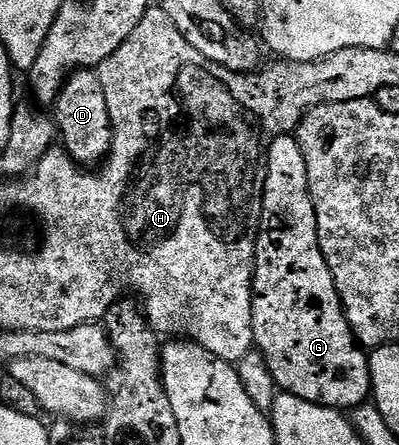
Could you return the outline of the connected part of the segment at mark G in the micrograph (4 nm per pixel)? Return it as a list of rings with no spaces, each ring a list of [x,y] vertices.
[[[292,135],[270,141],[266,150],[264,202],[260,231],[256,235],[256,268],[252,271],[252,330],[256,336],[255,348],[266,359],[270,375],[274,375],[283,392],[341,411],[355,410],[369,400],[372,391],[370,357],[348,326],[344,305],[320,250],[314,203],[308,190],[306,159]]]

